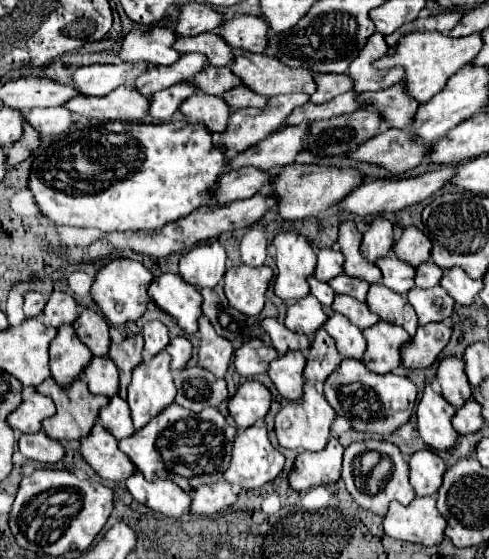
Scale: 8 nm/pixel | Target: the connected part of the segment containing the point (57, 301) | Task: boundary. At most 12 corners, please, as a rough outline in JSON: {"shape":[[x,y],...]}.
{"shape":[[55,291],[41,321],[59,329],[73,325],[81,307],[71,295]]}

